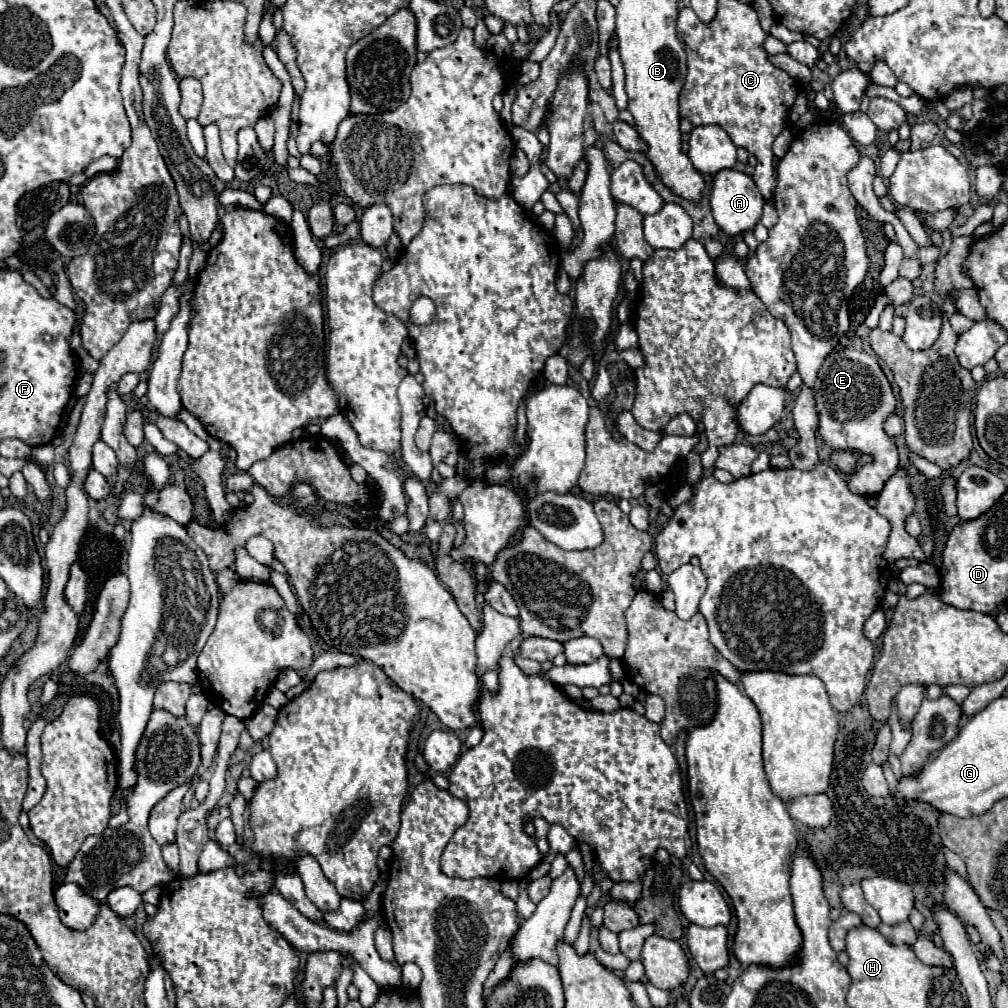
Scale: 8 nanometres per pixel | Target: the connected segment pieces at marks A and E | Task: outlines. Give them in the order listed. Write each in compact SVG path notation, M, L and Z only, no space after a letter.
M720 170L718 174L714 174L712 192L710 192L710 208L722 232L726 232L728 236L742 236L744 232L754 230L756 222L762 216L762 206L764 206L764 198L748 174L738 170Z
M854 348L832 352L824 360L814 382L814 400L818 410L818 434L824 444L834 450L860 450L874 458L872 464L866 464L848 476L848 488L854 494L876 496L898 468L898 450L884 432L884 420L894 412L896 398L878 358Z

